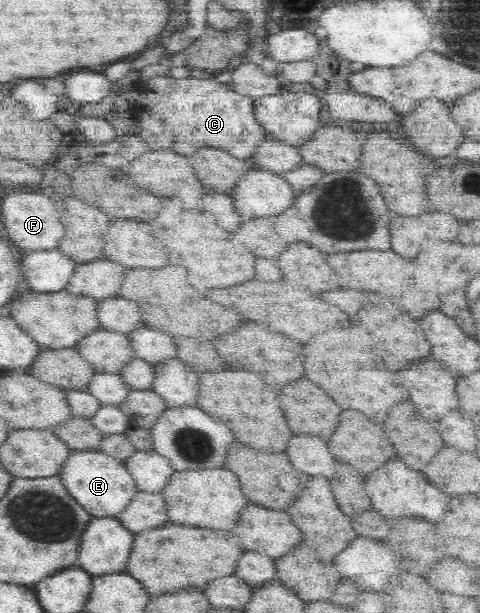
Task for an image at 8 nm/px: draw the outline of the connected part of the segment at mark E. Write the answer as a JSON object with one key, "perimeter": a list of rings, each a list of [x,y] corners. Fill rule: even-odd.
{"perimeter":[[[94,449],[73,451],[58,475],[78,504],[84,506],[88,514],[98,518],[100,516],[116,517],[139,493],[133,476],[123,462],[112,455]]]}

